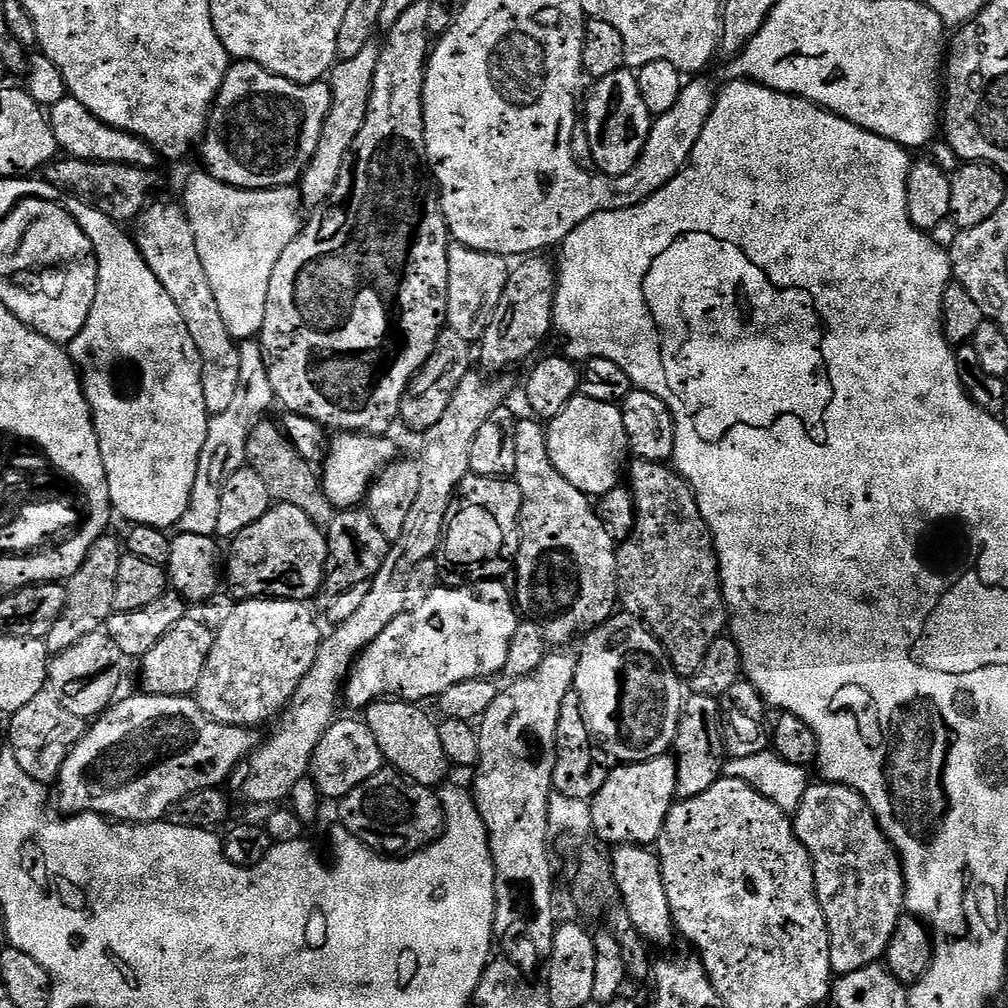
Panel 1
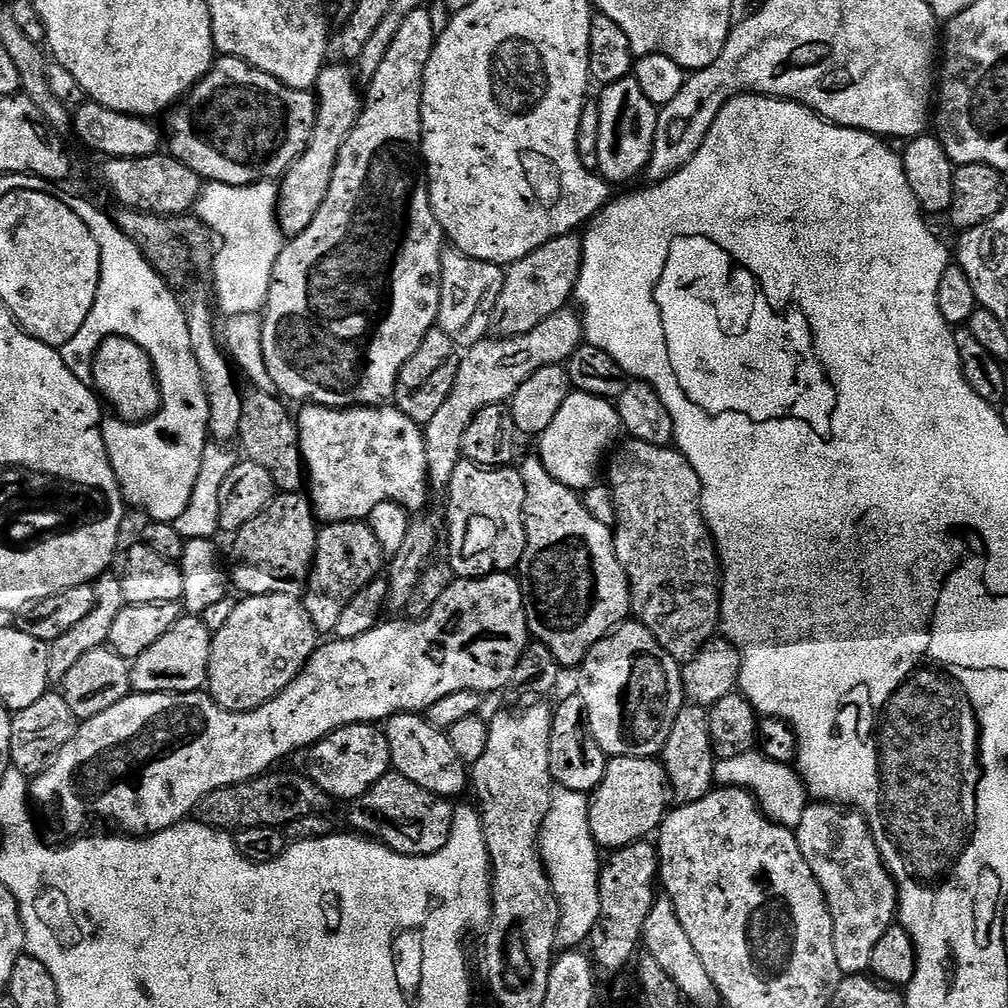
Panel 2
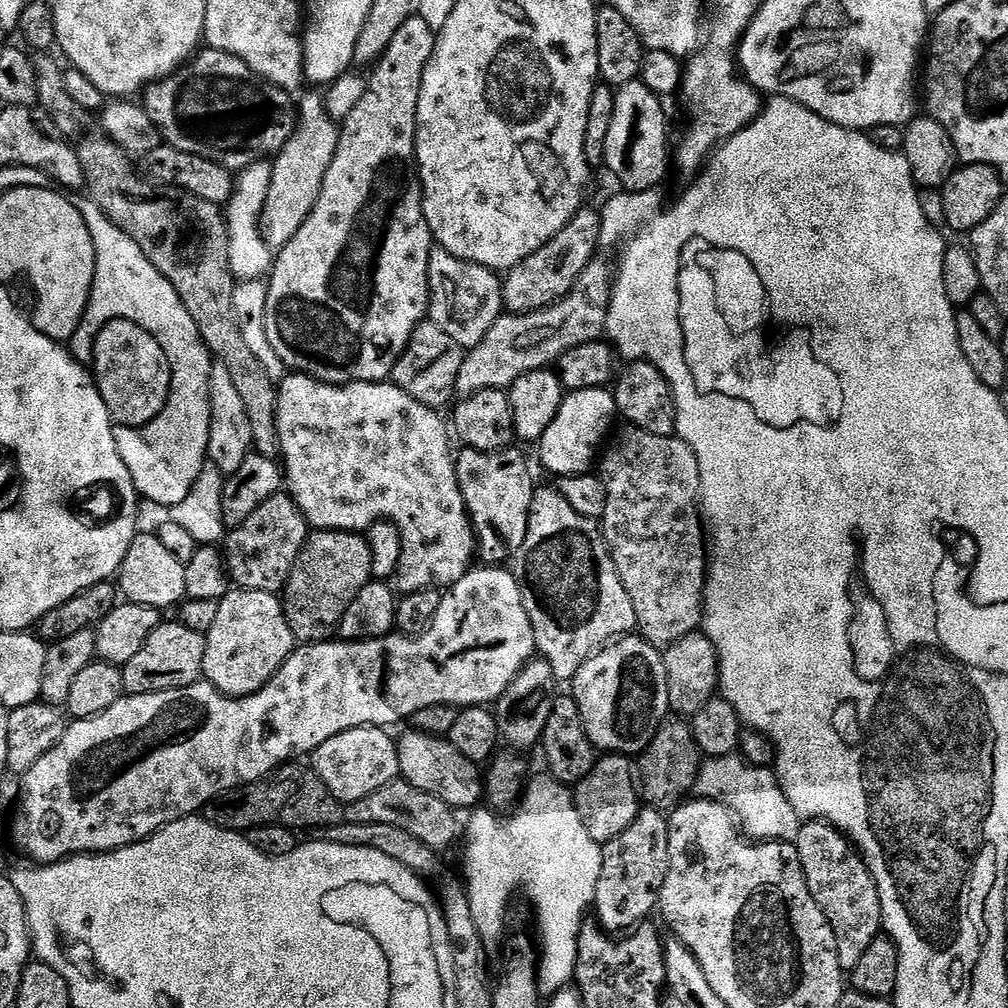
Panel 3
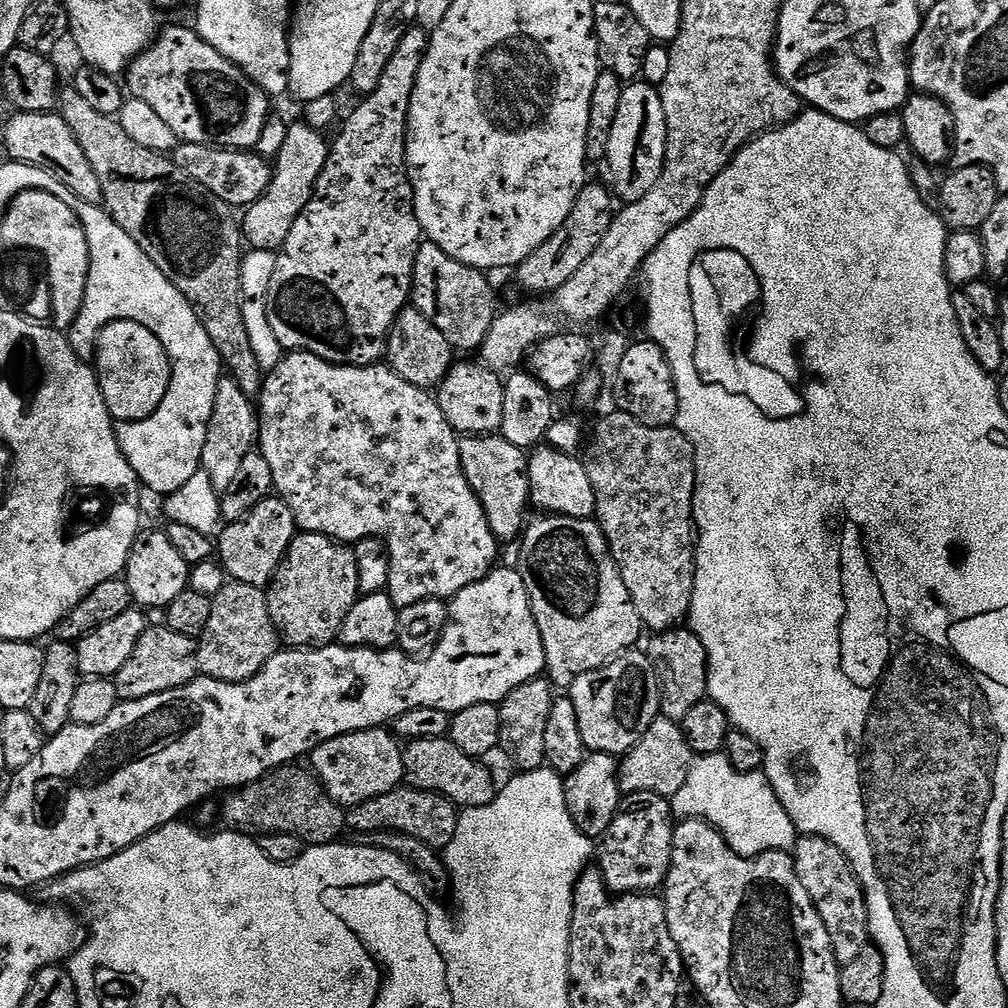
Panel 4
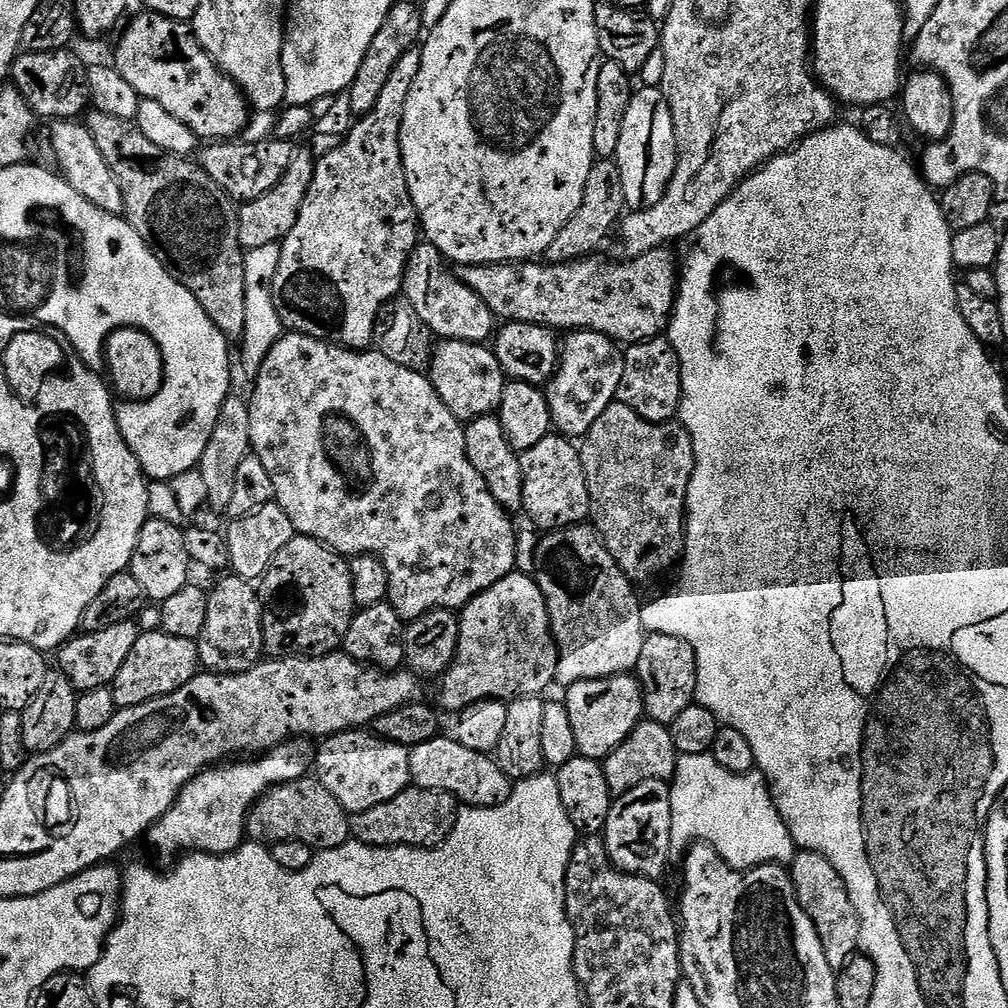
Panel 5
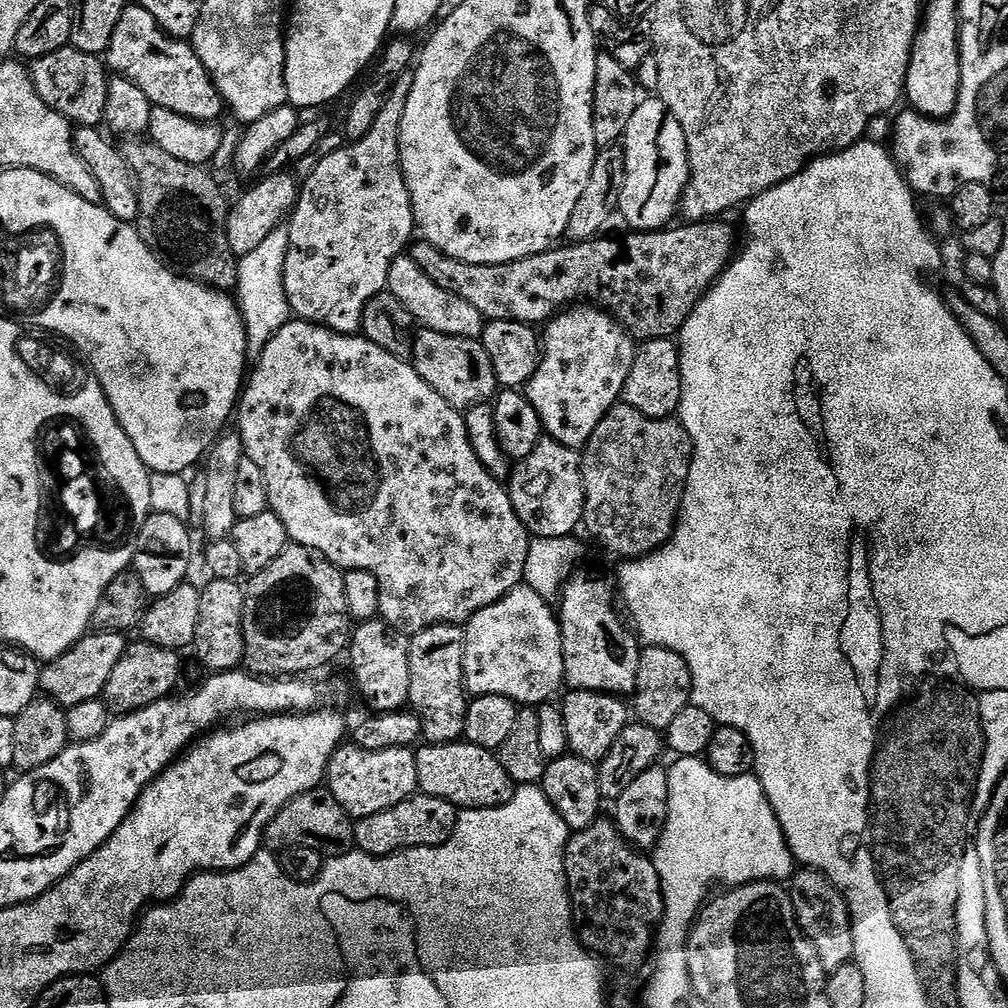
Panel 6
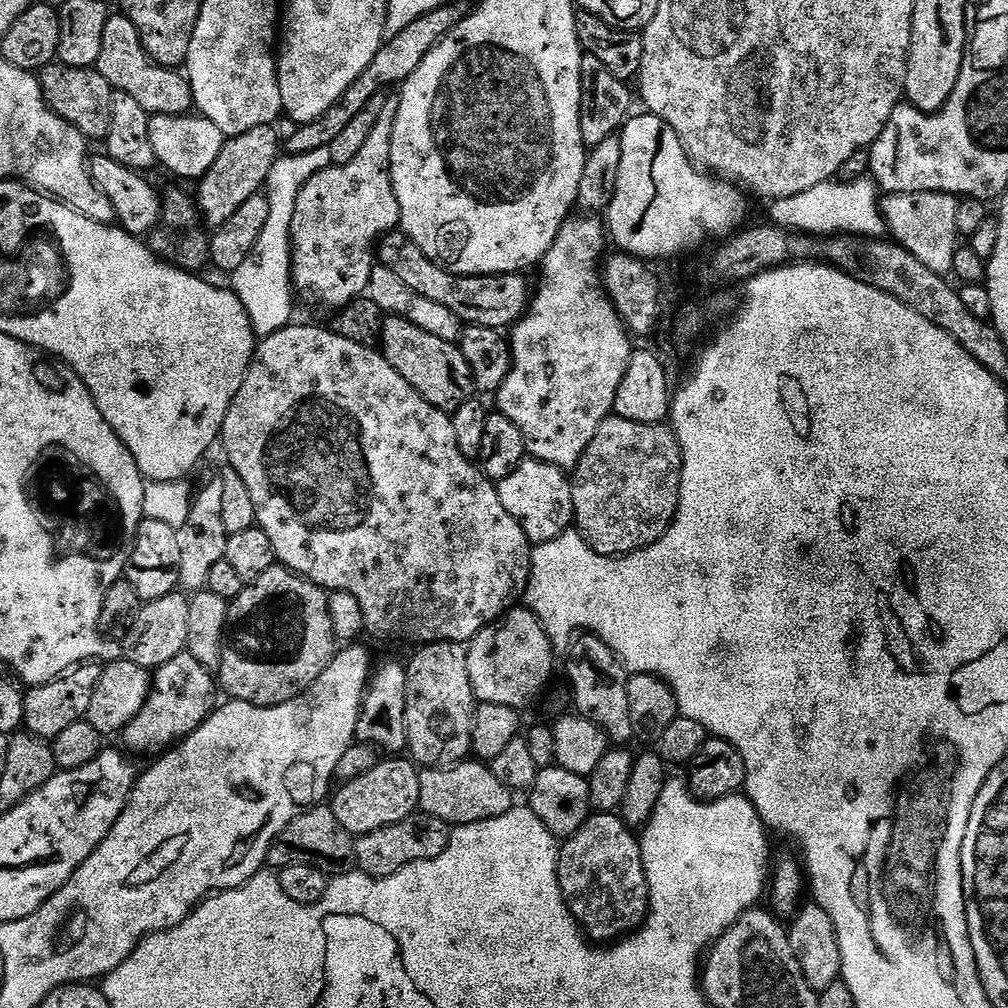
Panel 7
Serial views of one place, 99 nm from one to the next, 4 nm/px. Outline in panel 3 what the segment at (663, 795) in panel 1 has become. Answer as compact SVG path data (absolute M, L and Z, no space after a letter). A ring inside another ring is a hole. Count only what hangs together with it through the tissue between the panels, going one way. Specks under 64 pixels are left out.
M604 754L599 757L594 770L581 784L575 785L574 799L578 818L582 818L582 826L586 826L586 834L594 838L594 842L606 845L639 814L642 807L642 796L638 791L638 772L629 757L619 754Z

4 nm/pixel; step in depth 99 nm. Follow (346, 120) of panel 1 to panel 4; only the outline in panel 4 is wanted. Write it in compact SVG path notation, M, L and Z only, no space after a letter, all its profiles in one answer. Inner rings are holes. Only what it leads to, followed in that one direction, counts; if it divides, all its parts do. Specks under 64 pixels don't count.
M305 122L289 126L276 156L270 186L258 202L248 205L242 216L242 236L249 249L279 253L284 247L286 238L290 238L290 230L294 230L294 222L298 222L302 210L306 210L328 161L330 144L324 137L323 131Z

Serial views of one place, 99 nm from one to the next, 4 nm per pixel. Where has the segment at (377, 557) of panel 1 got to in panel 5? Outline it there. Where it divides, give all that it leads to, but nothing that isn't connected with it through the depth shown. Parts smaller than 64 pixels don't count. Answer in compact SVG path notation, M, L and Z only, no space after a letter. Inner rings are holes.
M296 535L293 540L286 542L284 549L278 554L278 558L274 558L272 569L265 574L263 580L259 581L258 591L260 593L260 601L264 604L264 613L262 614L262 634L264 635L264 650L269 657L283 658L285 656L327 656L339 649L346 638L346 630L350 630L350 622L356 615L358 609L354 602L354 586L352 585L352 565L339 552L328 548L322 542L318 542L309 536Z

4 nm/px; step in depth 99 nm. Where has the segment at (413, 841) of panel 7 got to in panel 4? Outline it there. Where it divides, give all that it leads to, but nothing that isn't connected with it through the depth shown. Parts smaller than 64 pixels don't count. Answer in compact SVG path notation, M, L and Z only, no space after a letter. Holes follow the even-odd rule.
M401 786L390 794L382 794L378 798L370 798L370 802L362 802L358 806L347 809L346 824L353 833L401 832L421 839L437 850L444 849L454 838L456 827L460 821L457 805L439 796L436 792L423 792L421 788Z

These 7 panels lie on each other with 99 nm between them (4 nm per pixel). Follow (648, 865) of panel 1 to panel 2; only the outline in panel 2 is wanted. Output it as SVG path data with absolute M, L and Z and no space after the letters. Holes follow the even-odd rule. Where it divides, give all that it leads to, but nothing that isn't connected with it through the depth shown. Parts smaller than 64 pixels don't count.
M663 894L657 895L656 901L652 903L652 909L646 914L646 924L642 937L642 948L674 978L681 996L689 1005L692 1004L717 1004L721 1003L720 991L710 982L710 974L706 974L706 966L702 966L702 958L694 951L690 937L686 930L678 922L678 914L670 902L670 898Z

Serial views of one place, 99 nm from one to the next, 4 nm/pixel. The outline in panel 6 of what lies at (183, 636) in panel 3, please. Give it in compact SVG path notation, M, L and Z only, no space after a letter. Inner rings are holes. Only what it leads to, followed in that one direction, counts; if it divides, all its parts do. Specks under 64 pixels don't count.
M147 642L139 643L129 643L122 658L118 658L118 666L114 666L114 671L110 674L110 682L106 682L102 699L109 712L116 718L128 716L159 700L167 700L177 691L175 688L180 680L181 653Z

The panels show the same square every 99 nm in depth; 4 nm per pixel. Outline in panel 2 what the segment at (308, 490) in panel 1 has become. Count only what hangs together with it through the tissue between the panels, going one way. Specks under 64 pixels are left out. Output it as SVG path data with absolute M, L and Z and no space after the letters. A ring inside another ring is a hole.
M268 390L250 392L242 402L242 422L238 437L238 444L244 447L243 455L258 462L258 466L270 470L280 492L300 492L306 484L306 469L300 453L300 432L296 428L296 416L288 413L289 405L279 395Z

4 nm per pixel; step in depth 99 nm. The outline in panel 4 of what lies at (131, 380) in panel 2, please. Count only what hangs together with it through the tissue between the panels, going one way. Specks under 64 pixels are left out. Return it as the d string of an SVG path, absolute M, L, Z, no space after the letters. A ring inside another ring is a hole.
M115 320L100 331L94 366L107 410L119 423L142 421L156 413L172 381L172 362L161 340L133 320Z

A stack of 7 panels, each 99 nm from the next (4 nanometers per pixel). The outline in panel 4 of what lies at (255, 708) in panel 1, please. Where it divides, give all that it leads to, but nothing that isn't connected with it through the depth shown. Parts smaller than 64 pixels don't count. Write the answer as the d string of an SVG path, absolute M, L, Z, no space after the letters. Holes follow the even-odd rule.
M237 580L224 583L212 597L210 623L198 638L198 647L201 673L215 680L237 684L261 672L266 662L270 662L270 658L274 658L274 654L282 648L280 632L274 626L265 589L246 586Z

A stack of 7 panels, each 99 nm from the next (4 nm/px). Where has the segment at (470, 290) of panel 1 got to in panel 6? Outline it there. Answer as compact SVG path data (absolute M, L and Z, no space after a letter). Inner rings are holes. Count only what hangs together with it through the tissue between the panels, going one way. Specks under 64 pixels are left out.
M401 254L392 263L387 291L392 292L394 298L398 298L402 306L406 306L406 310L410 310L413 321L417 325L442 334L461 336L471 340L480 340L484 335L486 321L478 314L478 310L474 310L470 302L462 302L458 294L450 294L450 290L442 290L442 286L438 286L438 282L434 282L434 278L430 278L430 274L426 274L426 270L422 270L418 262L412 260L411 255Z

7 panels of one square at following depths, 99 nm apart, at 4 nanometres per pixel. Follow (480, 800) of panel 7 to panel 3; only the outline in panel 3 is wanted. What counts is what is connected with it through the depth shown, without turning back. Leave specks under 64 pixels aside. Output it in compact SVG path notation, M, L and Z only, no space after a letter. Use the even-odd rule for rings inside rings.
M408 730L404 737L399 737L396 749L400 776L410 786L426 790L426 794L434 794L434 798L442 798L442 802L446 802L453 810L475 809L479 805L476 803L485 799L486 780L481 769L470 762L470 758L462 758L462 754L458 754L458 750L454 750L446 738Z

